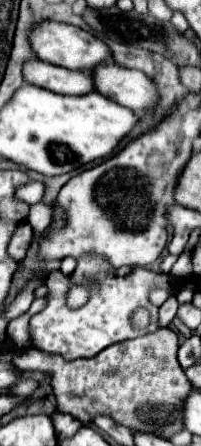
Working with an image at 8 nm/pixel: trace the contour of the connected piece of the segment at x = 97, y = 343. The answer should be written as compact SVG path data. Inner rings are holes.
M94 255L80 257L78 267L72 275L54 271L50 275L50 279L46 281L46 285L50 287L48 305L44 311L40 311L38 315L34 315L30 319L30 347L40 349L50 355L62 355L64 359L94 357L102 349L106 349L114 343L156 331L158 329L158 307L154 307L148 301L148 291L154 285L160 285L162 289L172 293L168 275L160 275L160 273L154 273L154 271L148 271L142 267L114 269L106 261L96 259ZM74 285L86 285L90 289L90 299L80 309L70 309L66 305L66 295L68 295L70 287L74 287ZM138 307L144 307L150 313L150 325L146 329L132 327L130 317Z

